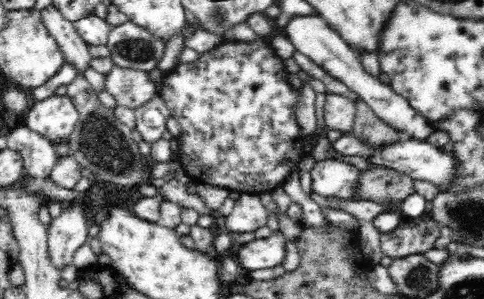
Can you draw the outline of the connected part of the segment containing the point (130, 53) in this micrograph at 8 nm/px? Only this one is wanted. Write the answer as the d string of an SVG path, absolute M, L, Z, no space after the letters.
M128 21L109 32L106 45L115 65L151 71L161 60L167 40L159 40L147 29Z

